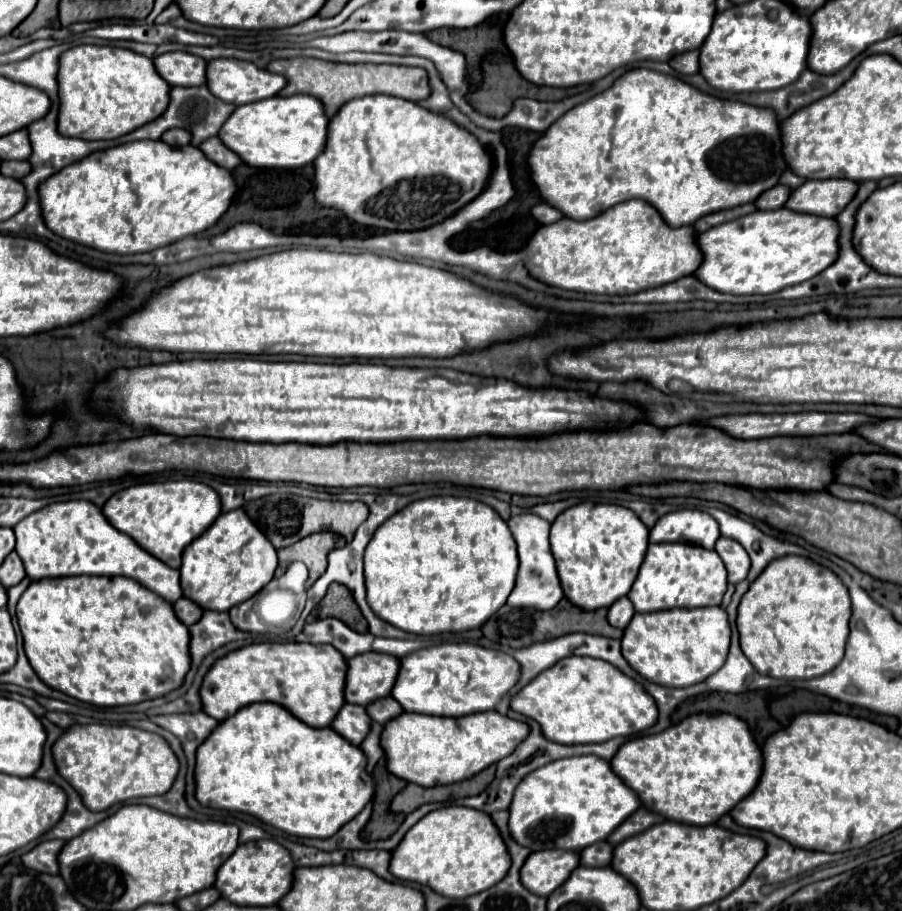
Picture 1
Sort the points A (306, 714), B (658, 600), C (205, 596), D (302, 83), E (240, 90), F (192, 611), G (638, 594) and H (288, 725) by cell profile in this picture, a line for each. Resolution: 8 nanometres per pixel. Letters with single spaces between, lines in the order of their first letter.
A
B G
C
D
E
F
H

